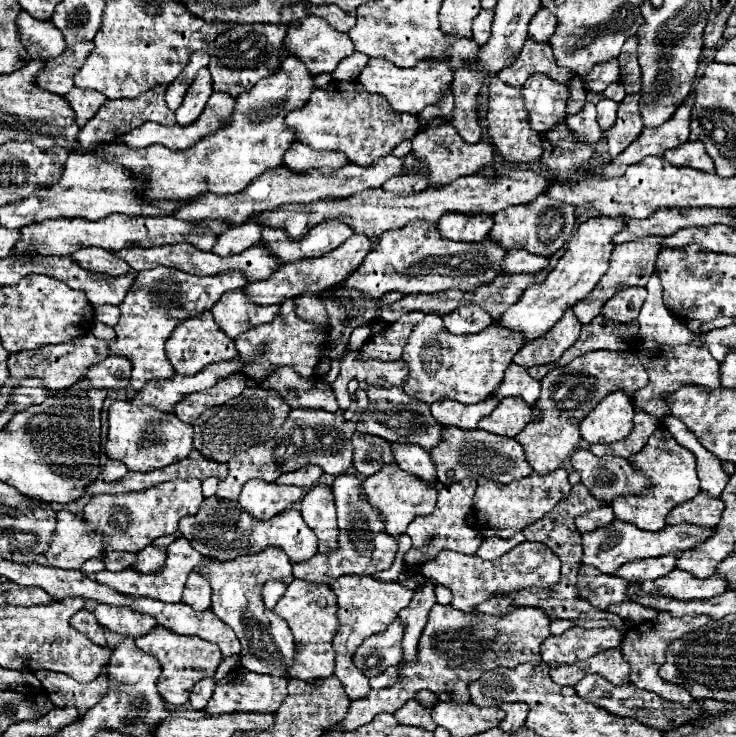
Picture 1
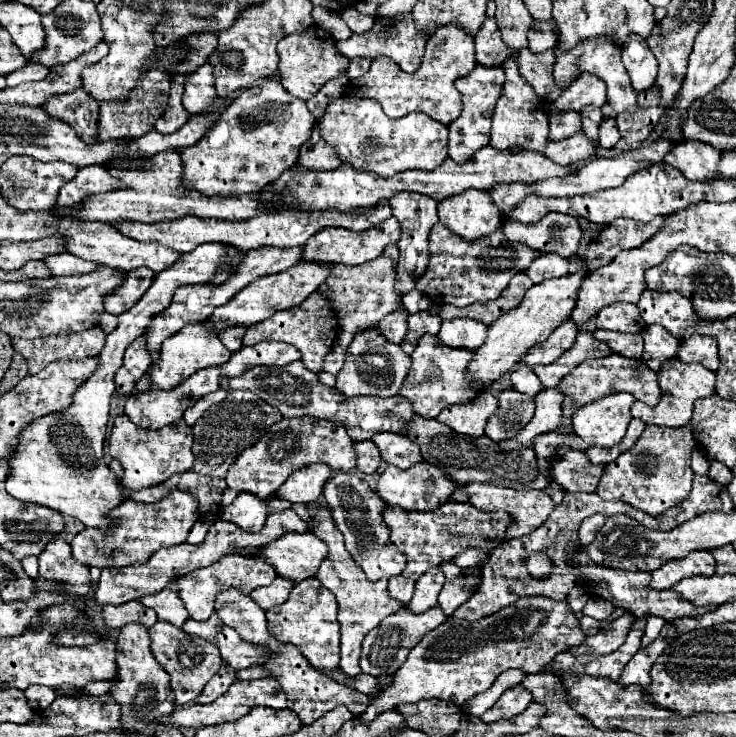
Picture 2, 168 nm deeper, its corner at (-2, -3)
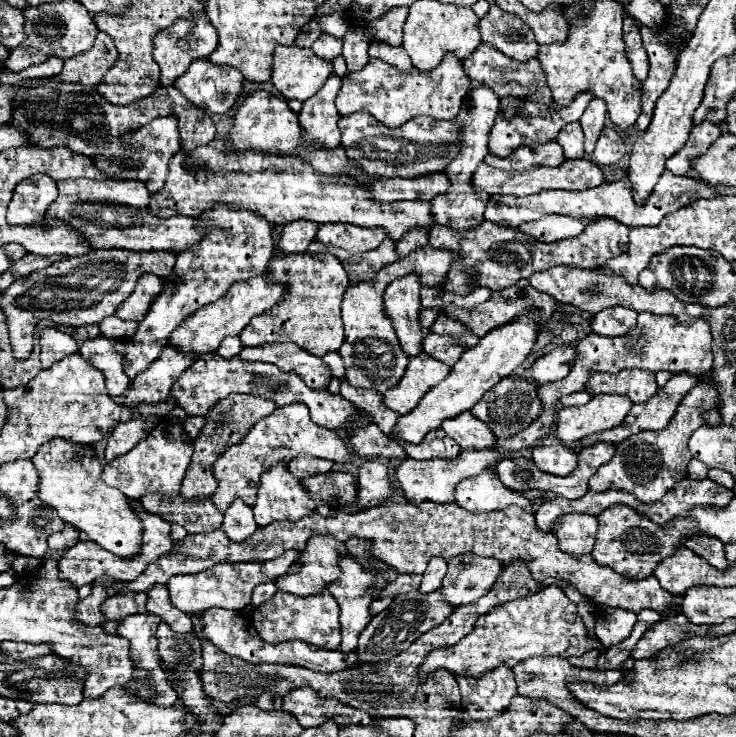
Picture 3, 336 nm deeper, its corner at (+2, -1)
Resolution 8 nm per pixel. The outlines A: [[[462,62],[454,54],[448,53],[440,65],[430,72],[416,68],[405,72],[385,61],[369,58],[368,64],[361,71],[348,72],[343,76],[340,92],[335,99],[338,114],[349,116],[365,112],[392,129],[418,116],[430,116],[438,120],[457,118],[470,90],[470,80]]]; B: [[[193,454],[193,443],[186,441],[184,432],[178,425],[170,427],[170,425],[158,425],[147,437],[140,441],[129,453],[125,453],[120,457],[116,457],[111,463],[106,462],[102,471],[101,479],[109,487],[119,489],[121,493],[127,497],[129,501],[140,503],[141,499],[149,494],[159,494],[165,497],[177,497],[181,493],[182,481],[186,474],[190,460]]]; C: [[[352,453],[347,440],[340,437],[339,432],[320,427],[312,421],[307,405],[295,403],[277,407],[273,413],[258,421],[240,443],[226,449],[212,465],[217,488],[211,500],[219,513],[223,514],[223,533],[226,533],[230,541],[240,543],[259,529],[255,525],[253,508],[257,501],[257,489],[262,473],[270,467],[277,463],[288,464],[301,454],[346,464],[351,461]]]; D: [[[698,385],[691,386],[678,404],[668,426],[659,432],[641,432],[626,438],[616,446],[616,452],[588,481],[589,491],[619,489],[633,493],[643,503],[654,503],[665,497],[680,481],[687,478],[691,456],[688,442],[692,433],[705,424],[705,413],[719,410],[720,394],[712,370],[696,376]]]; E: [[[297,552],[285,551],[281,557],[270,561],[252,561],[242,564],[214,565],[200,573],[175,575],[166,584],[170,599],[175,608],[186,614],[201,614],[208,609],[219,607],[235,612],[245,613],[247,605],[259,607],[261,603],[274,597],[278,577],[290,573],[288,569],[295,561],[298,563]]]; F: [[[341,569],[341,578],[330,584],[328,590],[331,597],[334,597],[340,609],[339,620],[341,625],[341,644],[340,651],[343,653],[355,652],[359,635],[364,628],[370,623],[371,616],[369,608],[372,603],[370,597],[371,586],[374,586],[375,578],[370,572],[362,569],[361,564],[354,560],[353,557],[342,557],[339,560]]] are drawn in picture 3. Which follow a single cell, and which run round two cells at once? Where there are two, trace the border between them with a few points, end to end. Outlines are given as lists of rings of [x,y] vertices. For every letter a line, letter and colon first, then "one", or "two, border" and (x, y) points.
A: one
B: one
C: two, border (252, 508), (240, 499), (236, 499), (222, 513)
D: one
E: two, border (274, 582), (261, 582), (251, 592), (251, 602)
F: one

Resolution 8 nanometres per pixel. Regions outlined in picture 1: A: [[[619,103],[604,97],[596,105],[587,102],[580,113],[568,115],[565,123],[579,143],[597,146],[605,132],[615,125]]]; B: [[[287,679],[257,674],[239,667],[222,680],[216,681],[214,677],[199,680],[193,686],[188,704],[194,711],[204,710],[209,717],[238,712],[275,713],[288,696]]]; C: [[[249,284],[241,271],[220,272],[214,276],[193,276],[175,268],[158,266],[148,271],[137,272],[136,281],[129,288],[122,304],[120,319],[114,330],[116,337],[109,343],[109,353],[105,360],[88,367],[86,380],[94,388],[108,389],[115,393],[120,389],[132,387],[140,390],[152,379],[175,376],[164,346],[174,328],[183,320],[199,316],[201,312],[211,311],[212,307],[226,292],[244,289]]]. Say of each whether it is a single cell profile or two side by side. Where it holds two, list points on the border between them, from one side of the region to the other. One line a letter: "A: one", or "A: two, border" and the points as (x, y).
A: two, border (596, 105), (597, 124), (604, 133)
B: two, border (217, 681), (211, 695), (203, 709)
C: two, border (110, 354), (124, 356), (132, 364), (128, 377), (129, 386)

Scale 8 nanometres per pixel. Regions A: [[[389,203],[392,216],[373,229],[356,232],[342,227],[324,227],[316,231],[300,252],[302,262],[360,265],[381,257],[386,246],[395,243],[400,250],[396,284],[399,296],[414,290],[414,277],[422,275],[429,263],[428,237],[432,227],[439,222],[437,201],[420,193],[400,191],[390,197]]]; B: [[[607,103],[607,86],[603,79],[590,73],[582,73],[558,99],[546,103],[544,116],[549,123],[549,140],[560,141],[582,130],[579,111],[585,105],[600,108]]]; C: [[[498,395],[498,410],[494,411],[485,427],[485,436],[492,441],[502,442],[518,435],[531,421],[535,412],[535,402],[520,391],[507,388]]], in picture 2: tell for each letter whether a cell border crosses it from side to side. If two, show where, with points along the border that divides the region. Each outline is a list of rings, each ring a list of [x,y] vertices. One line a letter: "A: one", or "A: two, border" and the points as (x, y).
A: two, border (393, 215), (400, 228), (397, 243)
B: two, border (552, 102), (559, 109), (572, 108), (578, 112)
C: one

